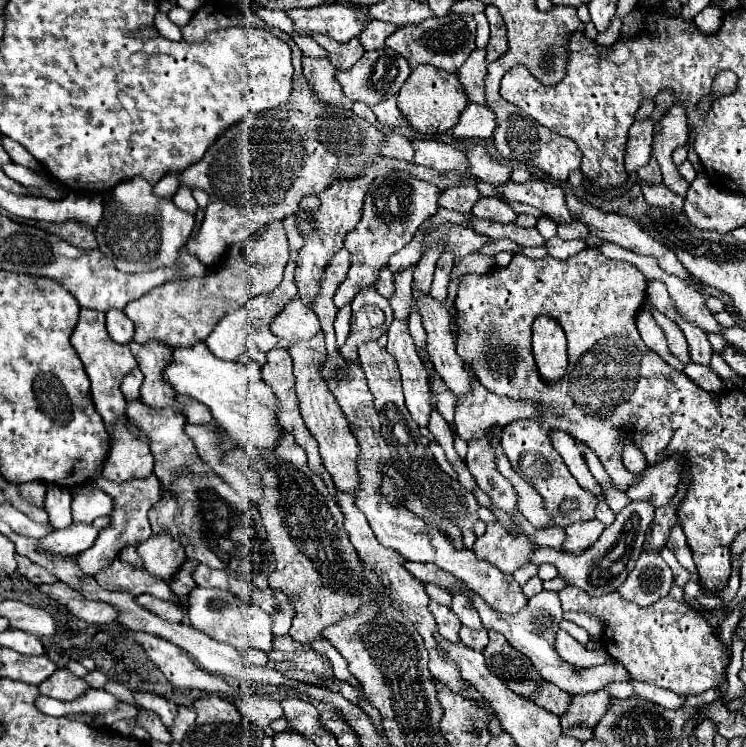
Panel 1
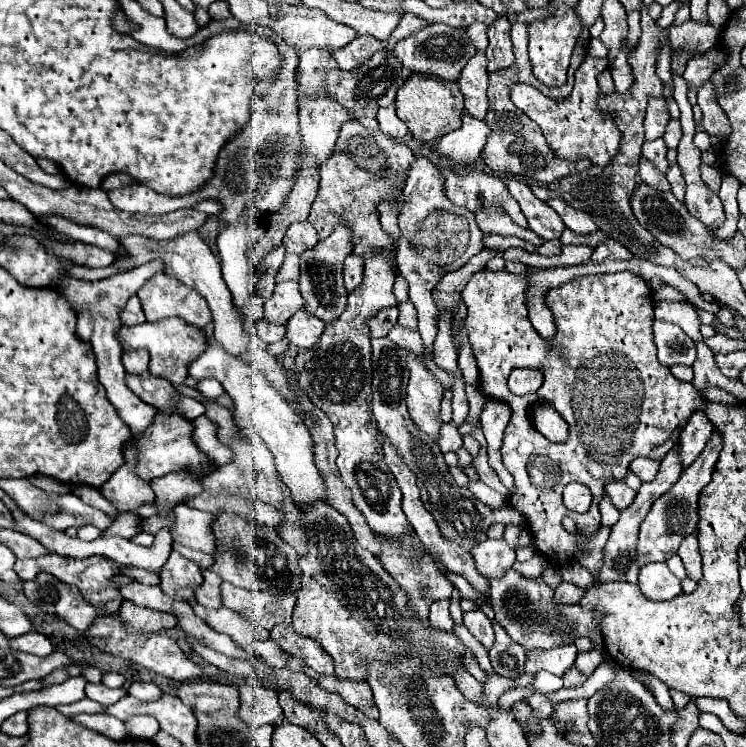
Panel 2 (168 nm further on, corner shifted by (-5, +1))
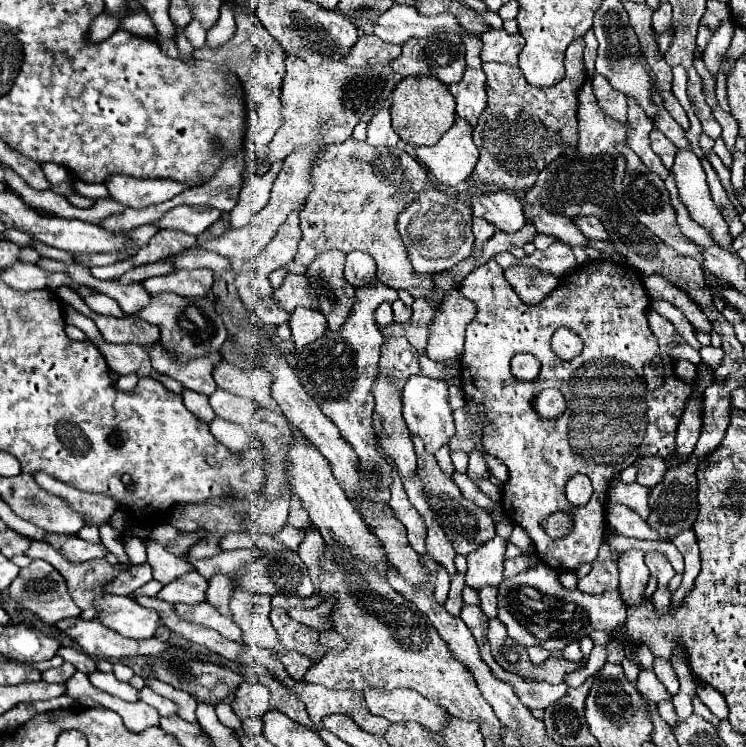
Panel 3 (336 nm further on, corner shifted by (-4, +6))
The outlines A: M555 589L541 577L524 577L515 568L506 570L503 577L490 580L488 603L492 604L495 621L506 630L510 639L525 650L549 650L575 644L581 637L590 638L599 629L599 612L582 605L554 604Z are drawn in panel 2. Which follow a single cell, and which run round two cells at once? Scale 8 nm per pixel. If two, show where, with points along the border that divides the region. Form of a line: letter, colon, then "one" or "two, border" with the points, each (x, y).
A: one

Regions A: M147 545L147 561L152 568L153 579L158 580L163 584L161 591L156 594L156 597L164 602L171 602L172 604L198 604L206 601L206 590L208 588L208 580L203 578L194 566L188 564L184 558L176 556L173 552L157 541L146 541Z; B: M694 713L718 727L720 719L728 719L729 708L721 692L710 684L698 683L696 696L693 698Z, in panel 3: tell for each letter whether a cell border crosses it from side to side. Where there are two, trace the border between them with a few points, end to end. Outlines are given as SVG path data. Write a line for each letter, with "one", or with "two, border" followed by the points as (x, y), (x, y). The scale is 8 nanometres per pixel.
A: two, border (193, 570), (188, 570), (163, 585)
B: two, border (696, 694), (700, 701), (720, 718)

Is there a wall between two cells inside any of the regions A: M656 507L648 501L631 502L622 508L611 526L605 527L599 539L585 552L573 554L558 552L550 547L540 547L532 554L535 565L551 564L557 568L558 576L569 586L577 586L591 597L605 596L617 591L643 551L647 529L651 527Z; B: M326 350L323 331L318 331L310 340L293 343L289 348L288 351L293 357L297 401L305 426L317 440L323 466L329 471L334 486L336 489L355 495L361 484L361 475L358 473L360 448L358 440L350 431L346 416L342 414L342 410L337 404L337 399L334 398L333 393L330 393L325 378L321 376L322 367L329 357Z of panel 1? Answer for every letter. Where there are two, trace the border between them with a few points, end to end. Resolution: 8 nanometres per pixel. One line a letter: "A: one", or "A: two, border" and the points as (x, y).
A: one
B: one

